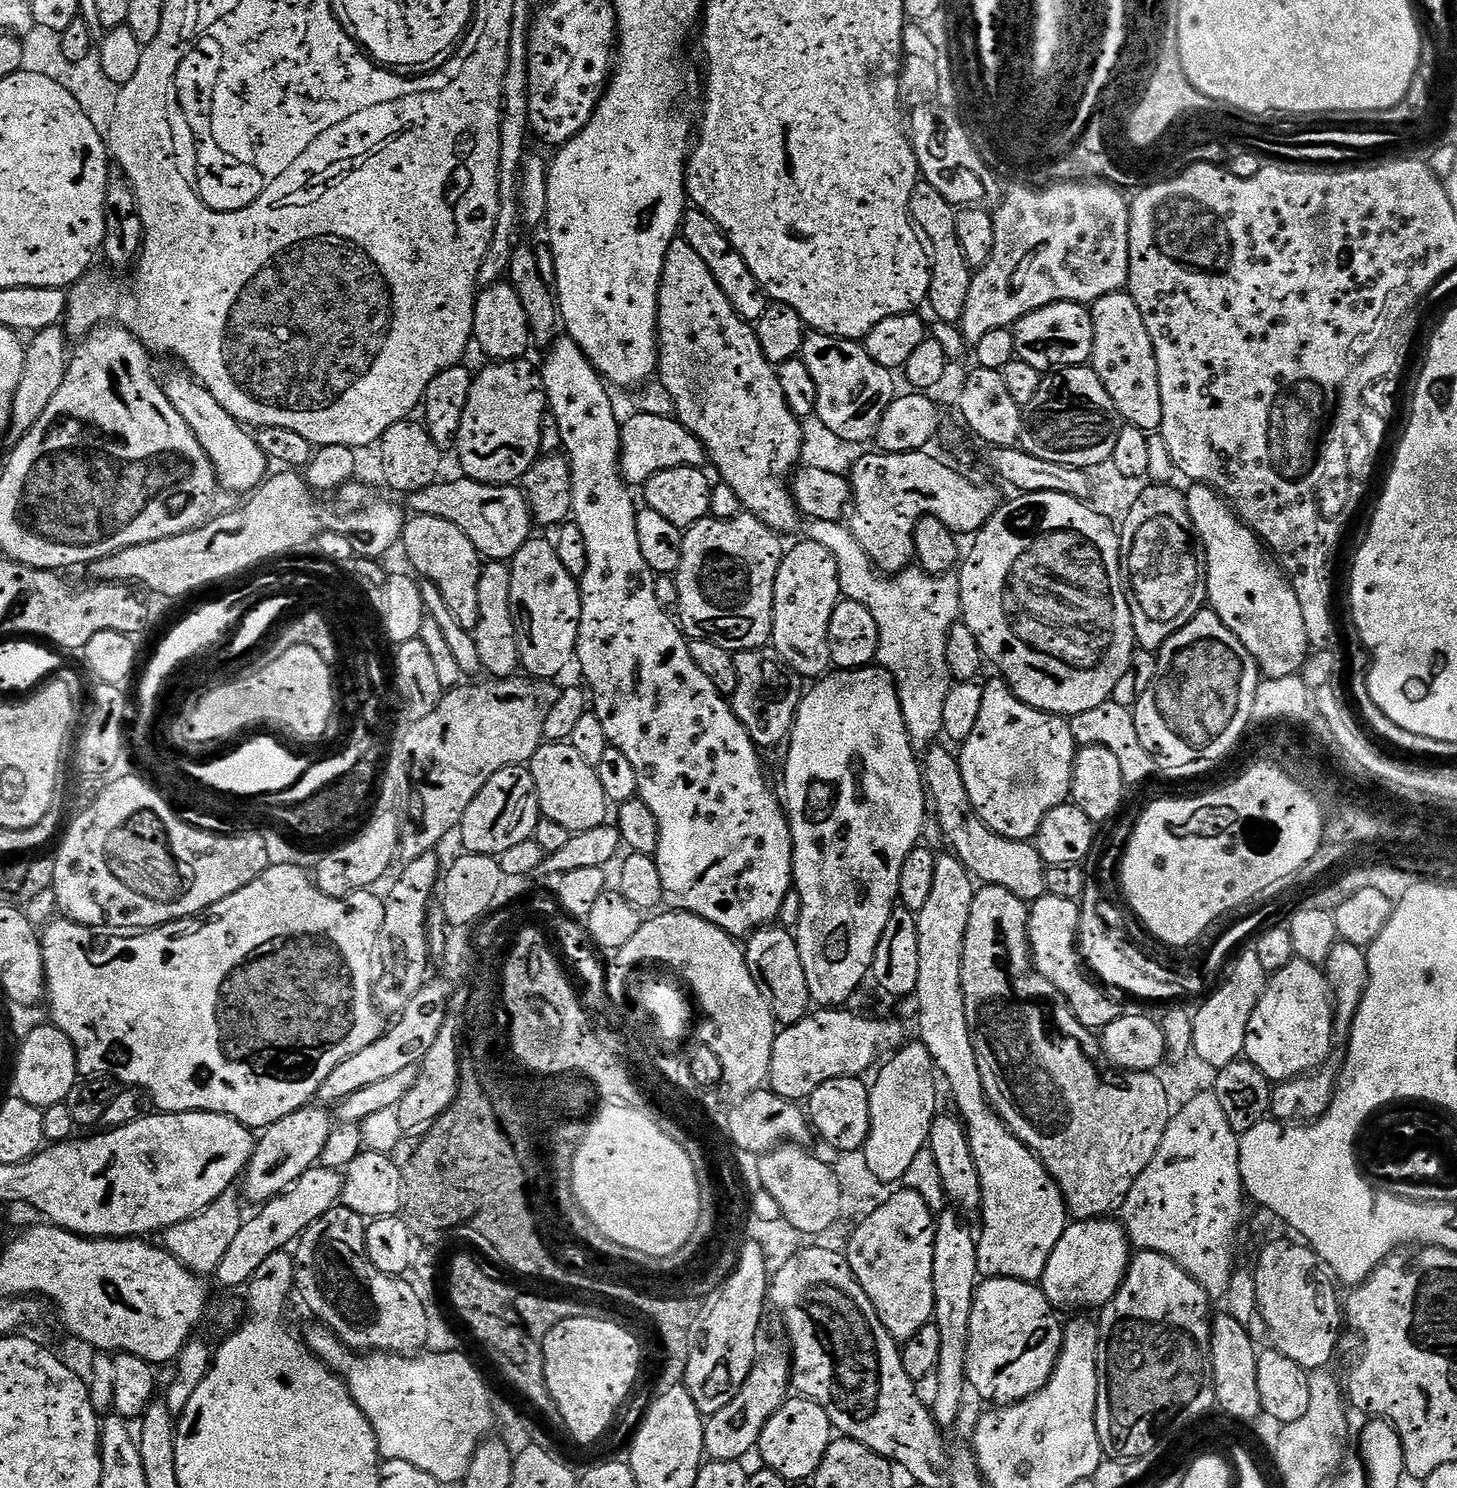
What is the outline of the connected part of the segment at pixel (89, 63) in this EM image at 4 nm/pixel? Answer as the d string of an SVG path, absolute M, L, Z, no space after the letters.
M33 24L30 31L23 33L22 42L21 71L45 75L46 78L53 79L64 89L69 90L75 101L85 111L87 118L93 123L94 128L101 135L106 136L110 130L111 119L114 118L120 85L112 82L103 73L99 51L93 50L86 58L72 61L61 52L60 33L47 28L47 26L38 26L37 24Z

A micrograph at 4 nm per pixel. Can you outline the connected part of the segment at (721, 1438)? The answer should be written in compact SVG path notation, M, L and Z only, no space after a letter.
M787 1355L757 1359L734 1402L730 1402L726 1410L718 1410L718 1414L705 1419L704 1450L707 1459L743 1461L744 1455L759 1445L760 1432L766 1422L789 1399L791 1379L792 1366Z

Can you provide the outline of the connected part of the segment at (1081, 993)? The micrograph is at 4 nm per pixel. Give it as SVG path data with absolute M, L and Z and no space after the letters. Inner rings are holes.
M1045 894L1042 898L1031 901L1028 913L1030 964L1033 969L1036 967L1037 974L1046 983L1053 984L1068 999L1068 1004L1082 1027L1102 1030L1122 1015L1122 1008L1095 984L1095 979L1088 980L1089 973L1082 963L1082 952L1078 947L1081 923L1080 905L1075 900Z

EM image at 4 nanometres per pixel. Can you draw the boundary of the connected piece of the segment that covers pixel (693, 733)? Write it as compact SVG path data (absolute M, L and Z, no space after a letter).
M567 334L557 335L556 339L548 345L546 351L543 353L544 356L544 368L542 364L542 375L544 377L544 393L548 395L548 408L554 414L554 418L558 418L558 431L562 434L562 452L563 455L568 457L568 465L570 466L570 482L572 483L572 515L571 519L578 526L578 530L582 530L582 538L586 538L586 574L579 577L578 583L580 585L580 605L582 606L582 614L580 615L580 625L578 626L578 638L576 639L576 655L574 657L575 663L580 663L580 672L584 675L583 683L586 685L587 691L590 693L591 703L594 705L594 711L598 722L602 722L602 730L606 730L606 738L608 739L611 747L622 750L622 754L626 754L626 759L630 761L630 766L634 766L634 774L636 775L636 791L638 798L642 802L646 802L646 806L650 806L650 810L654 813L654 818L658 822L658 850L656 851L656 865L658 866L658 874L662 878L662 894L664 895L664 904L667 905L671 911L674 912L689 912L694 914L698 918L702 918L706 922L710 922L714 926L718 926L726 935L733 938L747 938L752 935L753 932L758 928L771 925L772 920L780 911L784 908L784 903L788 900L788 892L793 891L794 881L792 879L792 831L788 825L788 818L786 815L785 805L782 803L781 797L774 789L768 785L768 776L764 773L764 764L760 761L762 756L761 749L757 748L754 741L750 738L750 734L742 726L742 722L732 712L731 703L720 693L718 690L714 690L714 685L707 680L706 674L702 674L702 670L698 670L698 666L694 666L694 658L690 658L690 650L688 649L688 640L686 639L679 623L675 619L672 620L670 617L669 609L658 606L658 597L654 594L654 582L657 578L657 573L650 570L650 566L646 566L646 558L642 558L642 550L638 546L638 530L636 529L636 514L638 511L638 504L632 501L633 489L624 480L624 473L620 467L620 430L622 427L621 417L616 417L616 408L612 405L612 396L609 385L606 383L603 376L596 371L596 368L590 362L590 358L586 358L586 354L578 346L578 342L574 342L567 336Z

